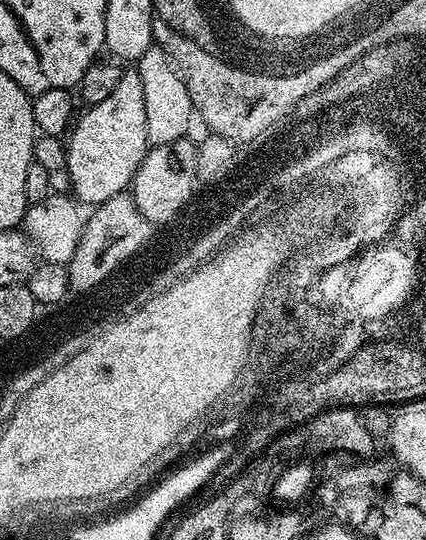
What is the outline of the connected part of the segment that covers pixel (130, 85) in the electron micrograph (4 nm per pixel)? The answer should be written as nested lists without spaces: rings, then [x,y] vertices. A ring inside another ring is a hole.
[[[126,69],[111,96],[84,112],[67,138],[67,167],[72,193],[82,203],[90,202],[90,207],[96,208],[111,200],[111,196],[125,194],[130,189],[135,172],[151,146],[147,136],[147,108],[143,108],[143,80],[139,80],[136,69]]]

